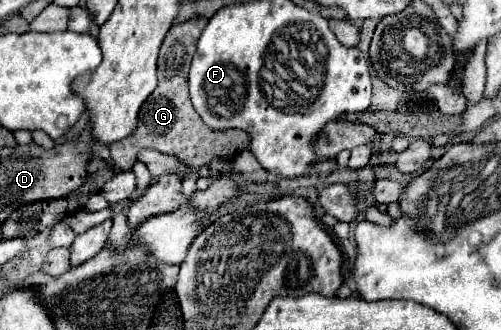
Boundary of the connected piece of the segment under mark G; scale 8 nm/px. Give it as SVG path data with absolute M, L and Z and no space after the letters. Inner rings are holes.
M192 18L184 24L172 26L162 42L160 56L158 56L158 88L148 96L148 100L142 104L138 114L138 126L132 136L114 142L110 146L110 154L114 160L114 166L118 170L132 170L136 156L142 148L152 148L164 154L172 154L184 164L192 166L194 170L200 170L202 166L208 166L214 158L234 158L242 150L248 148L250 138L242 130L224 130L216 132L206 128L202 118L192 108L190 96L188 96L188 68L190 60L196 52L196 42L208 24L206 18Z

